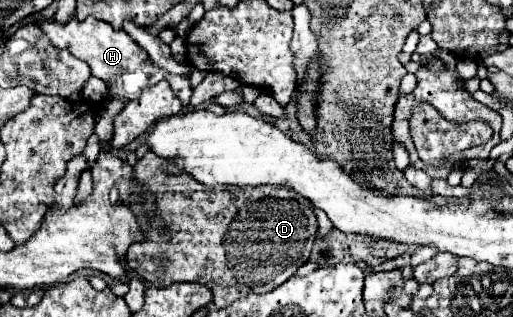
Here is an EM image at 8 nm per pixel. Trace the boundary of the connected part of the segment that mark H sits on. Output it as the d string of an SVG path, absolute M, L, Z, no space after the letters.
M70 17L68 23L58 23L56 19L44 19L38 25L46 33L46 37L50 39L50 43L54 47L68 49L74 57L86 61L90 65L90 69L92 69L92 75L108 83L108 91L112 95L118 95L118 97L122 97L126 101L138 99L144 89L156 85L162 79L166 79L170 83L170 87L172 87L172 93L178 95L178 99L184 105L190 103L190 95L192 95L190 81L178 77L178 75L170 75L170 73L164 75L164 71L160 67L154 67L150 63L146 51L142 51L142 47L138 47L138 43L134 43L128 33L114 31L110 27L110 23L98 21L94 17L86 17L84 21L78 21L76 17Z

